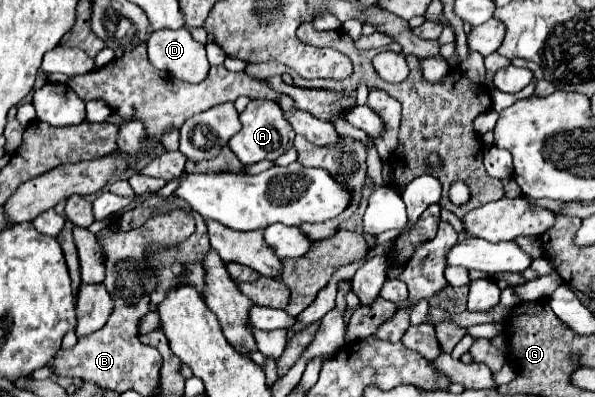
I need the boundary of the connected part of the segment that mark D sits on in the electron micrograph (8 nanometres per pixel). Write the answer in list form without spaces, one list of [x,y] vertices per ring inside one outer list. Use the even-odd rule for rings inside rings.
[[[188,28],[154,32],[148,40],[148,58],[154,68],[192,84],[202,82],[210,70],[204,44],[196,42]]]

